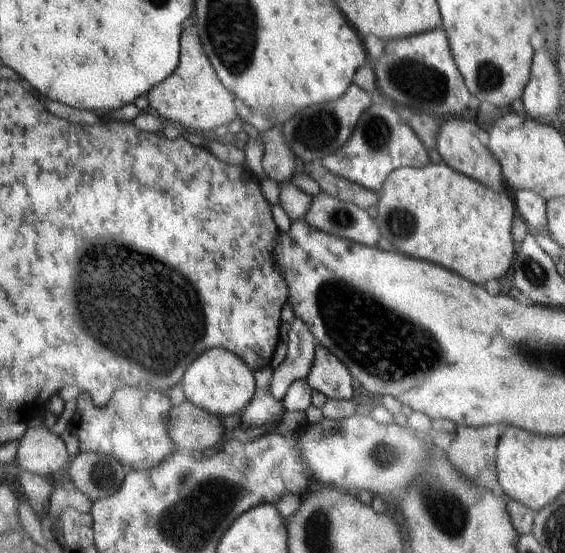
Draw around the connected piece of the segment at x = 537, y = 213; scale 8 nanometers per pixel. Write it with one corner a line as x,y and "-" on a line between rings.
529,190
515,192
512,200
516,207
516,213
523,218
526,225
534,230
543,230
548,227
546,214
546,201

